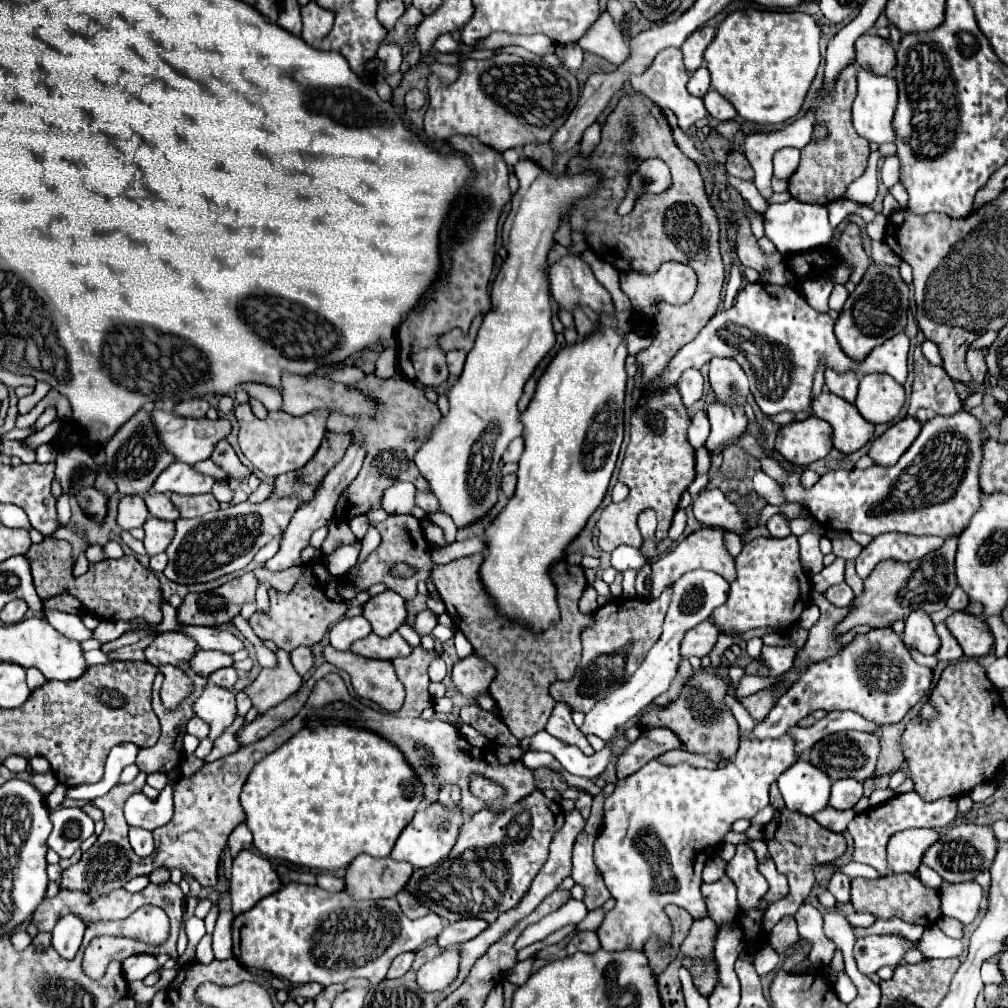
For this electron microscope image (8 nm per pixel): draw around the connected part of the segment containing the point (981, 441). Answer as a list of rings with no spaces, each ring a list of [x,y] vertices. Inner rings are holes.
[[[965,410],[951,416],[935,416],[923,424],[917,440],[895,466],[827,472],[811,490],[803,490],[795,474],[785,474],[773,454],[769,450],[761,450],[757,438],[737,438],[731,446],[741,444],[749,456],[759,458],[763,472],[783,486],[785,498],[789,502],[805,502],[813,518],[825,528],[865,532],[869,536],[879,536],[883,532],[907,532],[947,538],[951,534],[961,534],[981,506],[979,466],[983,462],[983,446],[991,438],[989,428],[991,424],[981,422]]]

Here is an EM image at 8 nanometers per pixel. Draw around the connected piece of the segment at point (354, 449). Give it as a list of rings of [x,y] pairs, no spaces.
[[[351,444],[351,446],[347,448],[347,454],[343,456],[343,460],[331,470],[331,474],[327,474],[327,478],[323,480],[323,486],[319,486],[319,490],[317,490],[313,502],[307,502],[307,504],[303,504],[303,506],[297,508],[297,512],[293,514],[293,518],[291,518],[287,530],[283,532],[279,552],[277,552],[271,560],[267,560],[267,562],[263,564],[263,568],[271,570],[271,572],[281,572],[281,570],[285,570],[285,568],[291,568],[291,566],[301,564],[301,550],[309,546],[309,538],[311,538],[313,530],[317,530],[317,528],[321,528],[321,526],[327,526],[327,524],[333,520],[335,502],[337,502],[339,494],[347,488],[347,484],[357,476],[363,458],[365,458],[365,450],[363,450],[361,446]]]

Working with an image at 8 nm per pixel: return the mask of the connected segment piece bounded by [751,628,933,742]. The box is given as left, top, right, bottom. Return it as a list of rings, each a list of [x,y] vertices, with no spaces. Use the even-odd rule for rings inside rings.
[[[873,628],[867,634],[857,634],[855,640],[837,656],[827,658],[807,668],[807,674],[779,698],[771,714],[757,722],[751,730],[753,740],[775,740],[785,736],[793,726],[815,710],[853,710],[877,724],[895,724],[931,690],[933,672],[913,662],[901,636],[891,628]],[[871,654],[895,662],[865,662]]]

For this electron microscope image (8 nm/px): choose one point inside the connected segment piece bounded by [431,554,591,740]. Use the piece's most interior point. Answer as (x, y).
(526, 663)

